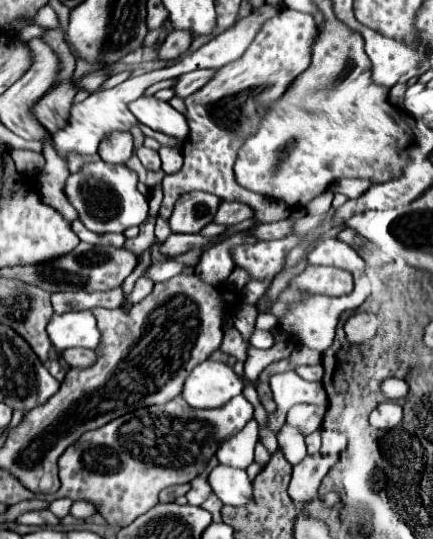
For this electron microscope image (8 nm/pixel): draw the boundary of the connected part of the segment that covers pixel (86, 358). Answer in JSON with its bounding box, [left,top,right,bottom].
[65,349,97,369]

